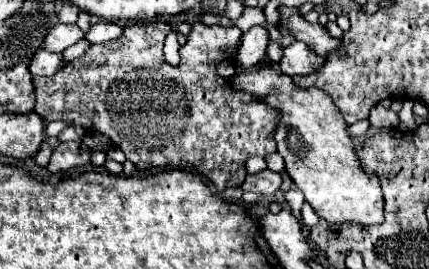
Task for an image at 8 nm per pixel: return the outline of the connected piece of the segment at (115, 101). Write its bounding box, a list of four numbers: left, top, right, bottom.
[34,20,278,194]

